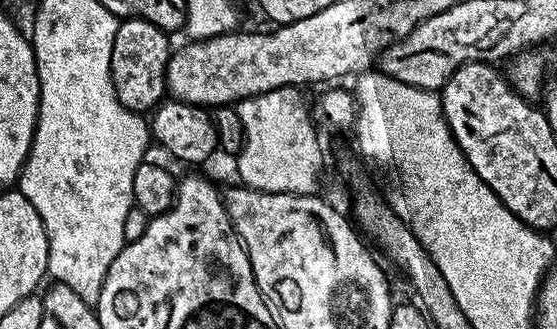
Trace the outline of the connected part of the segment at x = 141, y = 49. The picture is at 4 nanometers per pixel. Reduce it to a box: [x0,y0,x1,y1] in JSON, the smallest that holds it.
[111,17,170,115]

